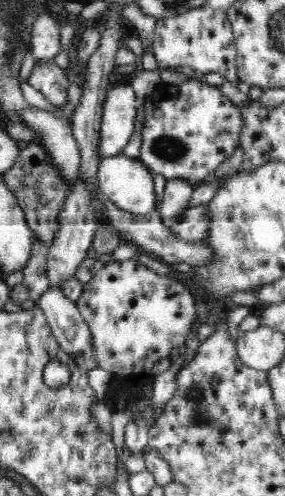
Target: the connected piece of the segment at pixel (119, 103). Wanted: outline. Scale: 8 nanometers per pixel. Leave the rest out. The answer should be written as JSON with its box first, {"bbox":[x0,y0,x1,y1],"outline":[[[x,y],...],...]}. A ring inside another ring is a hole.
{"bbox":[101,84,139,158],"outline":[[[116,84],[107,92],[101,118],[101,158],[117,156],[131,140],[135,132],[135,117],[139,98],[130,84]]]}

